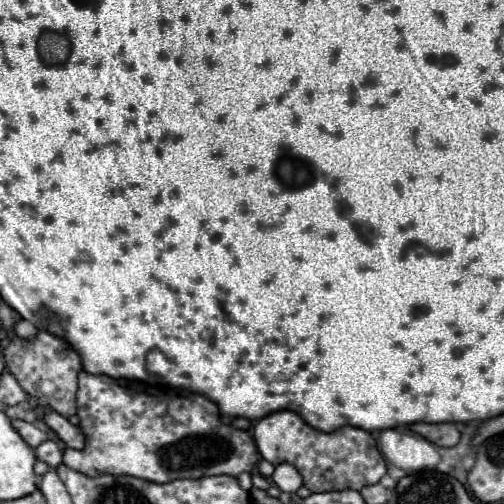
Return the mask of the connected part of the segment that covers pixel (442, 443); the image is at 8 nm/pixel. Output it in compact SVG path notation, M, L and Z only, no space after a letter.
M414 423L410 429L424 439L432 441L438 447L452 447L460 441L460 433L452 423L440 423L440 425L430 425L430 423Z

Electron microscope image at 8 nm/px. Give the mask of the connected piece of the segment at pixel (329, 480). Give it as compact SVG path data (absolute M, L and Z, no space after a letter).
M276 411L254 425L254 441L260 455L272 465L292 463L304 479L304 487L312 493L326 491L360 491L366 485L378 483L386 475L386 461L376 449L376 441L364 429L344 427L336 433L322 433L312 429L294 411Z

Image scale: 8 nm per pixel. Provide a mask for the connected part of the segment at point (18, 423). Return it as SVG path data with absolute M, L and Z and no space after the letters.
M12 419L12 427L18 431L18 435L30 445L30 447L38 447L42 441L48 439L48 435L44 431L40 431L38 427L34 427L32 423L26 423L22 419Z

